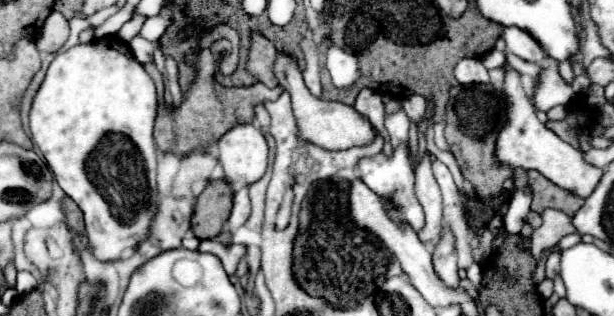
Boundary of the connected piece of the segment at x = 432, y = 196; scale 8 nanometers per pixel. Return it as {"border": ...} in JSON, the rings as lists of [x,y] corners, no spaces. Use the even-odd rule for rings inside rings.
{"border":[[[425,152],[421,156],[419,166],[415,168],[415,176],[417,176],[415,192],[417,192],[419,204],[425,210],[425,218],[427,218],[425,228],[419,232],[419,238],[423,242],[437,240],[441,236],[441,194],[439,194],[435,178],[433,178],[433,172],[427,164],[431,166],[431,152]],[[421,166],[427,166],[427,168],[421,168]]]}

